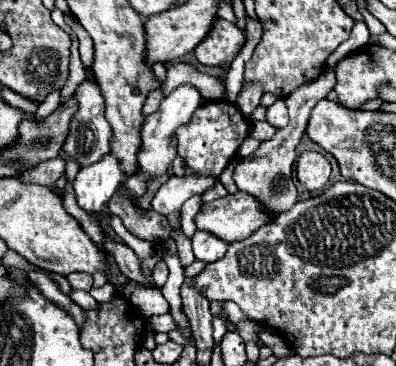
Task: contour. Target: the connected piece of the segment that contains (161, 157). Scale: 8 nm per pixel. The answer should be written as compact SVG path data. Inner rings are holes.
M180 86L176 88L170 96L164 98L164 102L160 104L158 112L154 112L152 116L146 116L142 122L142 146L138 152L138 170L120 186L120 192L128 198L128 200L138 200L148 192L148 182L168 174L168 170L172 168L176 154L176 146L174 146L174 136L176 130L180 126L186 126L194 114L194 110L200 106L200 92L194 86Z

